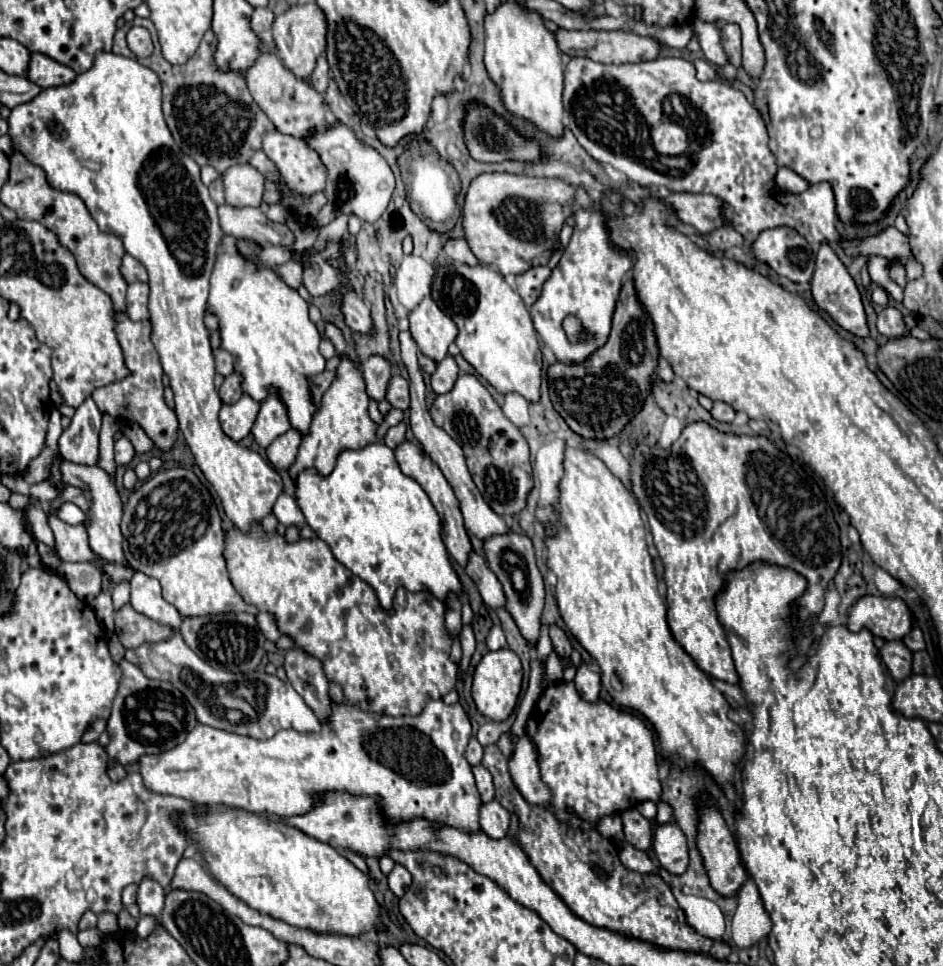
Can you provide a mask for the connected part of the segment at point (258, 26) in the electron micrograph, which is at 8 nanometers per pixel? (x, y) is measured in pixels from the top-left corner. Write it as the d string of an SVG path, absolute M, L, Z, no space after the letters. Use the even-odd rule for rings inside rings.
M255 8L253 16L251 16L251 28L257 34L269 32L271 26L273 26L273 18L275 18L275 14L269 8Z

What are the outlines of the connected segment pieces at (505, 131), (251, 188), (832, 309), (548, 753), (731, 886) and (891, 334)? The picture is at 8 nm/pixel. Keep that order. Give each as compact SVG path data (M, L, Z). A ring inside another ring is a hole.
M471 106L465 118L465 142L469 154L479 162L503 162L503 160L535 160L539 156L539 146L535 142L527 142L513 128L505 124L505 120L493 114L491 108Z
M237 164L223 174L225 202L231 206L261 206L263 174L251 164Z
M821 246L817 252L817 266L815 266L815 274L813 274L813 284L811 284L811 294L815 304L825 310L843 330L851 332L857 338L865 338L869 336L869 328L867 328L867 320L865 320L865 310L861 304L861 296L859 290L853 282L853 278L849 276L847 268L843 266L843 262L837 258L837 254L831 250L831 246Z
M573 682L555 684L541 692L527 722L527 736L537 748L541 778L553 792L551 808L555 810L559 820L567 820L571 826L579 824L587 830L593 828L595 822L605 814L621 814L623 810L637 806L641 800L657 802L659 798L661 784L657 778L659 768L651 730L639 716L615 710L603 700L597 700L595 704L585 702L577 694ZM567 806L571 806L575 814L567 814Z
M705 798L705 804L707 808L701 812L701 824L699 824L699 836L697 836L697 848L703 856L703 862L705 862L705 868L709 872L709 878L711 878L711 886L721 894L721 896L733 896L737 894L737 890L741 888L741 884L745 882L747 878L747 872L741 864L741 854L739 854L739 848L723 820L723 816L711 806L711 802Z
M885 306L879 312L877 330L887 338L901 338L901 336L909 334L909 330L905 326L905 320L903 320L903 314L897 308L891 308L891 306Z

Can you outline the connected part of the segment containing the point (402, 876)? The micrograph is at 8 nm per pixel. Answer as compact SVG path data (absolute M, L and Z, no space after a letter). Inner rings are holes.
M395 864L395 868L391 870L391 874L387 878L389 878L389 888L397 898L401 898L405 894L405 890L411 886L411 874L401 864Z

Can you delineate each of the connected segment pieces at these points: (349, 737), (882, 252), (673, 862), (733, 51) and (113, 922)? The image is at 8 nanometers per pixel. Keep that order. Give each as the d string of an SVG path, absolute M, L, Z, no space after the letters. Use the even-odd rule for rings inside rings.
M429 700L421 714L403 718L365 712L349 702L331 702L331 714L321 722L319 732L301 734L297 730L279 730L269 740L257 740L197 724L183 744L159 756L143 756L139 768L151 792L179 796L197 804L245 808L257 814L267 812L279 818L291 818L313 810L317 794L349 790L349 794L381 794L381 798L385 798L385 814L389 814L393 822L397 822L397 818L429 818L433 826L481 830L477 818L483 800L475 786L471 764L465 758L471 732L471 722L459 702L445 704L443 700Z
M897 228L883 230L883 234L879 238L867 238L863 242L843 242L843 250L849 256L877 254L887 260L899 260L907 270L909 280L915 280L921 276L921 264L913 258L907 236L901 234Z
M673 822L665 826L655 826L653 850L659 864L669 874L683 874L687 870L687 864L689 864L687 842L683 832Z
M737 24L721 26L721 44L725 46L725 54L729 54L729 62L741 68L741 30Z
M103 912L103 914L99 916L97 928L99 928L103 934L113 934L113 932L117 932L117 930L119 930L119 928L117 928L117 916Z

